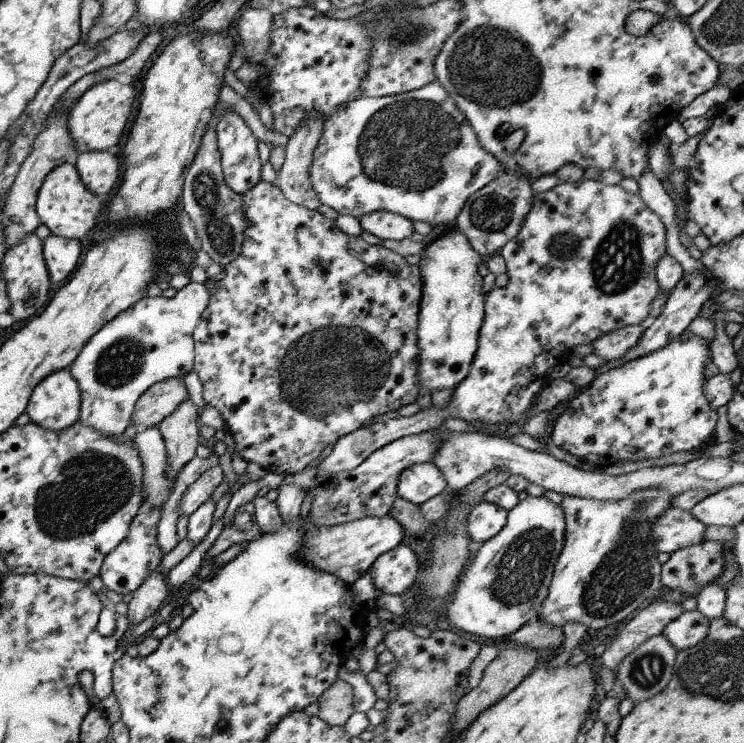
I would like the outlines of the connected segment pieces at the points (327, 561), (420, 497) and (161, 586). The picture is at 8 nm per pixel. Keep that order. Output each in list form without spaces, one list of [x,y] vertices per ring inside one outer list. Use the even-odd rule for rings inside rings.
[[[389,514],[382,518],[361,518],[333,527],[317,526],[315,523],[311,523],[310,519],[303,521],[306,522],[304,548],[298,552],[301,554],[302,560],[310,568],[332,574],[349,585],[366,574],[380,554],[396,548],[404,540],[405,528],[400,526],[400,523]]]
[[[430,462],[410,466],[402,471],[397,484],[398,496],[417,505],[438,496],[448,488],[445,476]]]
[[[157,570],[148,576],[148,580],[144,580],[144,584],[132,594],[130,603],[126,604],[129,610],[126,634],[146,618],[157,614],[168,596],[168,588],[166,575]]]

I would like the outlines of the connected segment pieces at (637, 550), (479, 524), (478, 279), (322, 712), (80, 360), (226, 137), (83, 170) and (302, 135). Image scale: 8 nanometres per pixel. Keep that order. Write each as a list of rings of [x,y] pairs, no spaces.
[[[648,488],[648,490],[638,490],[638,492],[632,492],[628,494],[626,498],[622,500],[598,500],[590,498],[575,497],[570,495],[564,495],[562,499],[562,508],[564,509],[564,520],[566,520],[566,532],[564,538],[564,546],[558,560],[556,561],[554,576],[550,583],[549,594],[540,608],[540,614],[537,615],[537,620],[544,622],[544,624],[550,624],[554,628],[562,628],[566,622],[574,622],[574,624],[584,624],[593,630],[602,630],[606,626],[612,626],[612,624],[620,624],[622,620],[628,620],[628,616],[632,612],[638,611],[640,606],[644,604],[644,600],[654,599],[656,593],[663,588],[661,583],[661,568],[662,564],[658,562],[658,550],[656,550],[654,534],[651,529],[654,528],[654,522],[658,520],[658,516],[662,516],[665,512],[668,512],[668,508],[672,507],[672,498],[677,494],[672,494],[664,488]]]
[[[482,500],[468,515],[468,534],[470,540],[476,544],[484,544],[493,536],[496,536],[506,524],[508,511],[496,504]]]
[[[456,226],[436,240],[426,243],[426,248],[420,256],[418,268],[420,268],[423,284],[418,328],[415,332],[418,336],[418,348],[420,348],[420,354],[417,356],[420,389],[430,390],[431,393],[444,388],[455,389],[470,372],[482,328],[485,293],[482,292],[483,277],[478,273],[478,267],[482,266],[482,259],[480,254],[472,248],[468,238]]]
[[[336,679],[336,682],[320,696],[319,703],[318,718],[330,726],[343,727],[355,713],[352,685]]]
[[[191,282],[172,298],[144,296],[104,324],[69,366],[81,394],[79,421],[96,432],[102,432],[104,436],[120,436],[130,425],[136,402],[148,388],[171,378],[184,381],[184,377],[194,370],[193,334],[208,306],[209,298],[209,290],[204,283]]]
[[[223,108],[220,116],[213,120],[218,136],[218,148],[221,154],[221,164],[226,184],[234,192],[244,194],[261,180],[260,156],[258,156],[258,139],[252,129],[244,122],[242,116],[238,116],[234,110]]]
[[[88,151],[79,153],[76,170],[84,186],[94,194],[110,194],[120,180],[120,160],[116,152]]]
[[[318,116],[318,118],[309,120],[303,119],[300,128],[296,128],[296,132],[286,139],[283,145],[285,148],[285,160],[276,180],[278,188],[280,188],[290,202],[313,211],[318,210],[321,202],[319,196],[314,192],[312,184],[310,184],[310,168],[312,168],[314,150],[318,146],[320,136],[322,136],[324,121],[324,116]]]

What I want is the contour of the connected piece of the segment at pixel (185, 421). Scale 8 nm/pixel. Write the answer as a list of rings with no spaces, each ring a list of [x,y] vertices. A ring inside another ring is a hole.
[[[186,398],[170,416],[157,426],[162,434],[166,456],[168,456],[168,476],[176,481],[180,470],[196,456],[196,448],[202,440],[198,417],[201,409]]]

